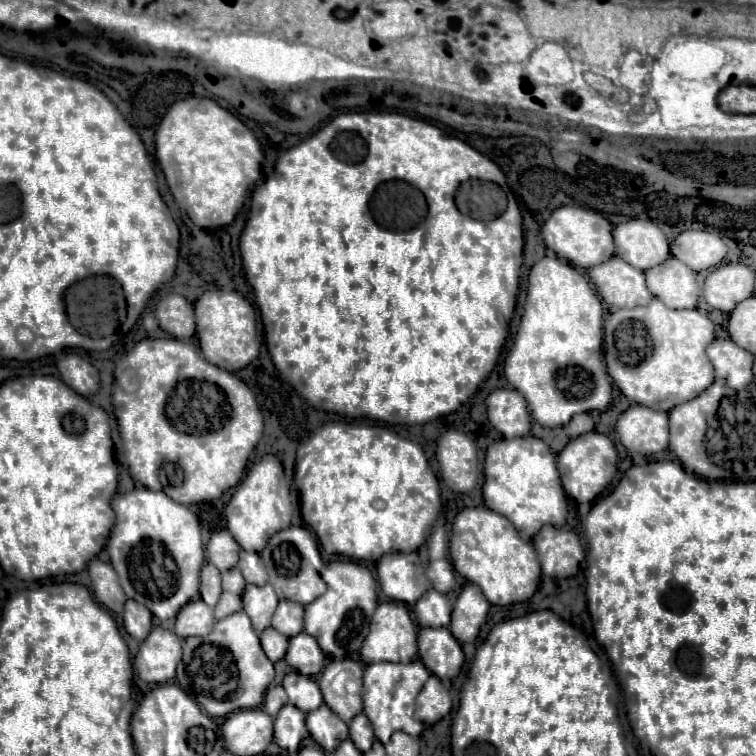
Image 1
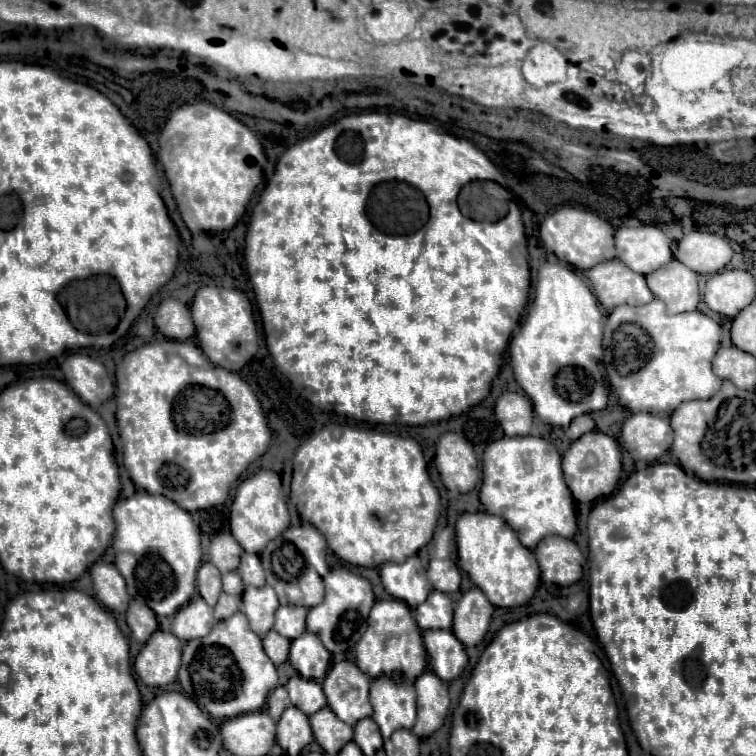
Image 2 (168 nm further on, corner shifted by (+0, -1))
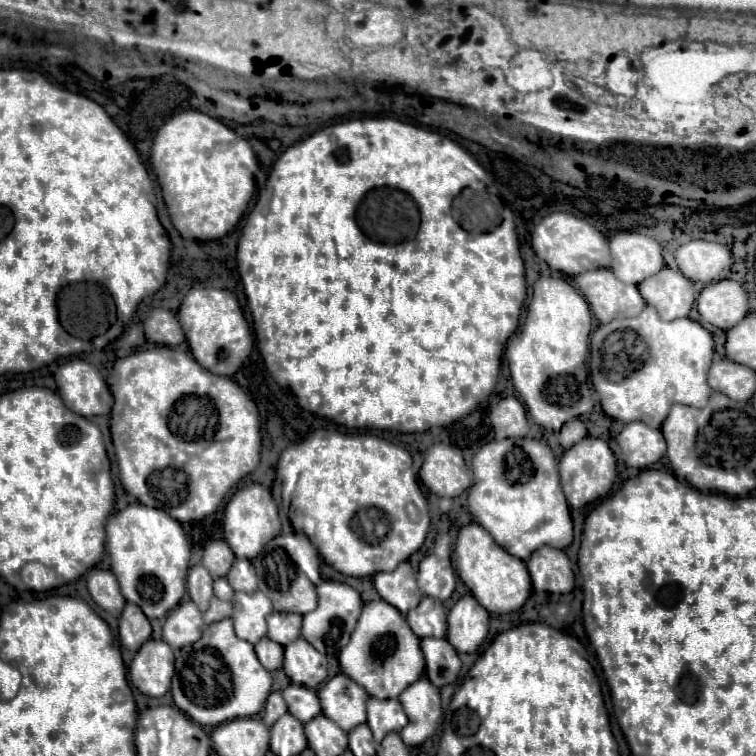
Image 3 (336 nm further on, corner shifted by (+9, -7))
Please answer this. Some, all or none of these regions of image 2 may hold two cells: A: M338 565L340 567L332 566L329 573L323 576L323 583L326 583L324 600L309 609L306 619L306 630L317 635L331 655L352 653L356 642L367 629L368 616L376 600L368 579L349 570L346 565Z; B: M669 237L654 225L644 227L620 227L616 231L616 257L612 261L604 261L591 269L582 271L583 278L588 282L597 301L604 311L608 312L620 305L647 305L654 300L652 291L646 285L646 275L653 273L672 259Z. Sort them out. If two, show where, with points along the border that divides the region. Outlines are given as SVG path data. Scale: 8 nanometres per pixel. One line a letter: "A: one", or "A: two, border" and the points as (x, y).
A: one
B: two, border (617, 259), (621, 260), (634, 272), (641, 274), (645, 279)

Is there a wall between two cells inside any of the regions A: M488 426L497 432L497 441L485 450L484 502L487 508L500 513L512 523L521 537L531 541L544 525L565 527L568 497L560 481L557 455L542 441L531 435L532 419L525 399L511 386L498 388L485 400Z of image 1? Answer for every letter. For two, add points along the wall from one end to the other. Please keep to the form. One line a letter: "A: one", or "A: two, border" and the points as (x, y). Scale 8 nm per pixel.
A: two, border (530, 435), (510, 438), (499, 437)

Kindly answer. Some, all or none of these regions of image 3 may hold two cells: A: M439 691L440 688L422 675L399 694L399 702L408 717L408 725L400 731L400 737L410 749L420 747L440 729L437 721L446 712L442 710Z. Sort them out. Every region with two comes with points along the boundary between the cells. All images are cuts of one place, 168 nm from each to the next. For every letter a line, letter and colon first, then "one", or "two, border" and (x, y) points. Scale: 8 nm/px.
A: one

